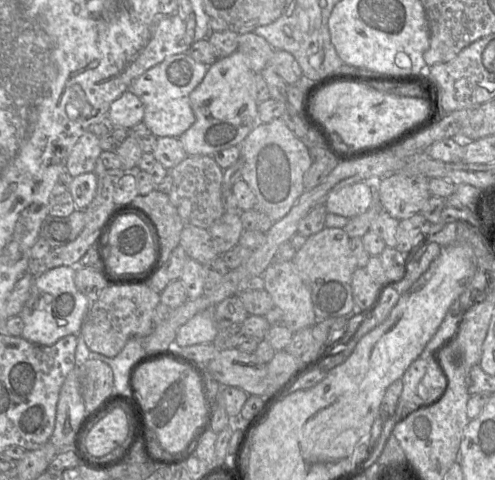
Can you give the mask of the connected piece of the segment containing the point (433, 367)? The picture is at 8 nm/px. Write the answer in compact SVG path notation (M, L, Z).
M457 299L449 308L443 322L435 335L428 342L420 356L409 366L401 378L403 390L399 398L399 409L404 405L429 406L437 402L447 388L447 378L437 360L437 352L448 343L448 339L455 331L456 324L461 314L461 306Z

